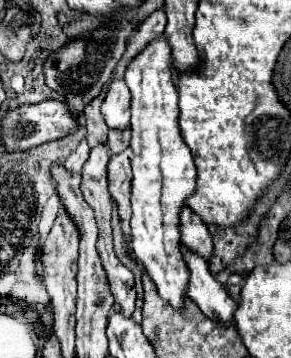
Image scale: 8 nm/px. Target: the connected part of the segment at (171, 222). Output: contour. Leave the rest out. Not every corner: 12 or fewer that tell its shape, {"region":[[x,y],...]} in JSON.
{"region":[[163,35],[109,85],[109,129],[133,129],[131,251],[175,309],[197,171],[177,125]]}

